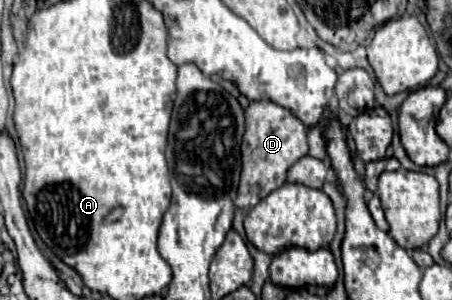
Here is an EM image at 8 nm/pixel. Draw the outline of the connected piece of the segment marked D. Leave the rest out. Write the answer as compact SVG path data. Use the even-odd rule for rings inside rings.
M251 101L245 109L247 129L241 143L241 183L235 199L235 207L251 209L269 191L275 191L285 183L287 169L307 155L307 127L285 107L273 101Z

